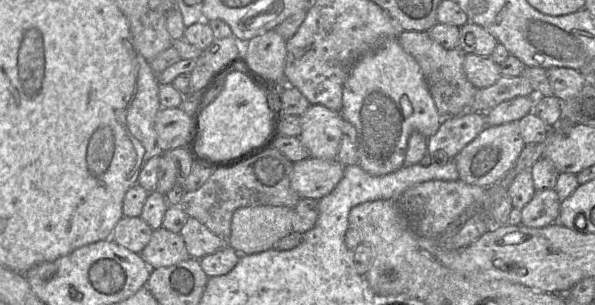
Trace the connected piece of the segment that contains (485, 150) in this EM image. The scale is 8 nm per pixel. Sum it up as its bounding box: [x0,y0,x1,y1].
[453,122,525,188]

